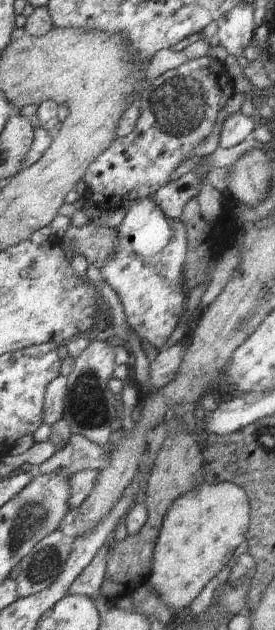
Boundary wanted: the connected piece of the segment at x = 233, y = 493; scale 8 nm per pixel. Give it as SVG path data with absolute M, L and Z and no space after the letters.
M232 482L203 484L174 500L158 536L148 584L172 614L192 604L212 578L227 566L249 530L249 501Z

